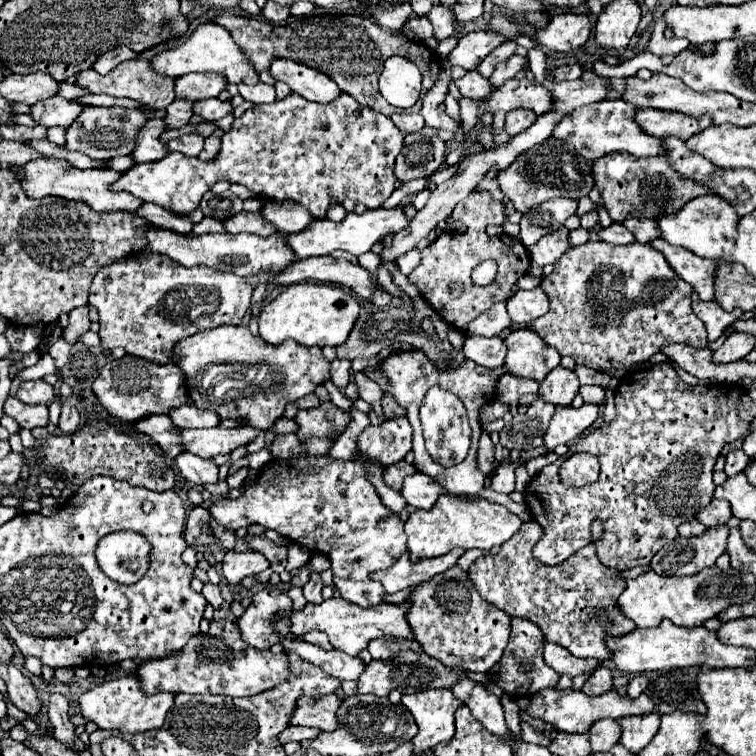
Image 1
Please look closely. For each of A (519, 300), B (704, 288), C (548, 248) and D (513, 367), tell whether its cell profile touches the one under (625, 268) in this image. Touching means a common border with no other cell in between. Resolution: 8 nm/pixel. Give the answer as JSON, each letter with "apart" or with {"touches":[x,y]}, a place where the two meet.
{"A":{"touches":[546,311]},"B":{"touches":[670,266]},"C":{"touches":[562,254]},"D":{"touches":[544,340]}}

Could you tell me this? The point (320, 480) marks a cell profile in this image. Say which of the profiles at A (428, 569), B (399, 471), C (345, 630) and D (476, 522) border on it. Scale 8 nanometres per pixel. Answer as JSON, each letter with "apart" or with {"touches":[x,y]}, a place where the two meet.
{"A":{"touches":[382,569]},"B":{"touches":[394,462]},"C":{"touches":[359,604]},"D":{"touches":[405,537]}}

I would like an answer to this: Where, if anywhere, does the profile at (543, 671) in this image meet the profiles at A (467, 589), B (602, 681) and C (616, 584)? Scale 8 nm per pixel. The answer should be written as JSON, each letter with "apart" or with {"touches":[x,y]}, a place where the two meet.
{"A":{"touches":[504,647]},"B":"apart","C":{"touches":[533,623]}}

